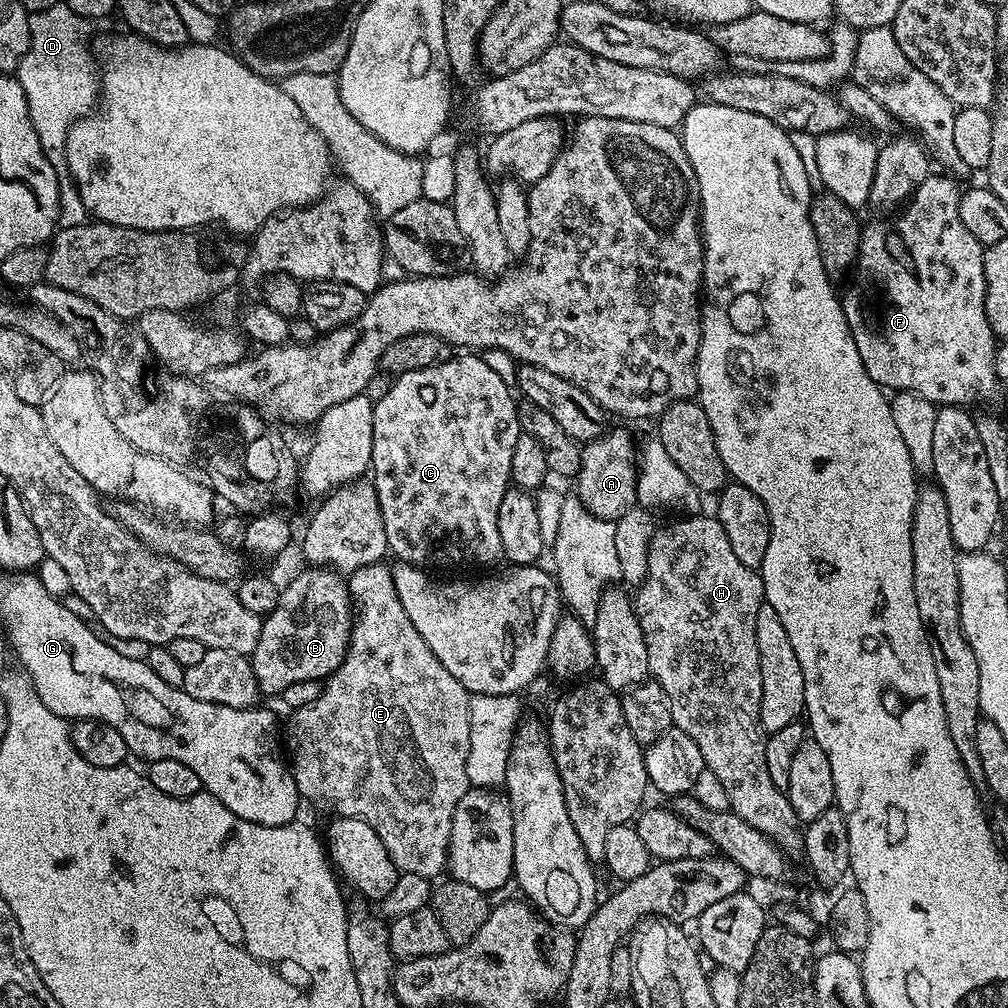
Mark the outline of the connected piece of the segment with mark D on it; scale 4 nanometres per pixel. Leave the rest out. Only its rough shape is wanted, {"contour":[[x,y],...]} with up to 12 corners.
{"contour":[[62,2],[31,13],[14,75],[58,178],[59,227],[90,217],[64,157],[98,104],[89,25]]}

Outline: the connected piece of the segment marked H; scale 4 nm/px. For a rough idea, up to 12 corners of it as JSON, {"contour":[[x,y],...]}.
{"contour":[[715,515],[652,533],[651,679],[731,812],[804,851],[766,770],[757,569]]}

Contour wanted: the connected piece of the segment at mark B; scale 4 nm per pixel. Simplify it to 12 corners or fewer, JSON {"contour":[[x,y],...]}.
{"contour":[[308,566],[281,587],[250,654],[279,697],[344,660],[354,609],[345,577]]}

